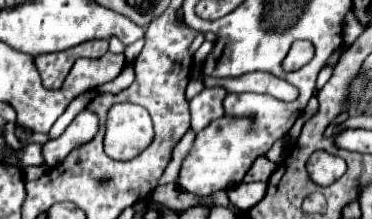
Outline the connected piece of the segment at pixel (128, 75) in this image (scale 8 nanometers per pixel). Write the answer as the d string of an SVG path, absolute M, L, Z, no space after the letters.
M128 62L118 77L108 83L98 86L98 88L96 88L96 92L117 94L118 92L128 88L132 82L134 82L134 78L136 78L134 64L132 64L132 62Z

